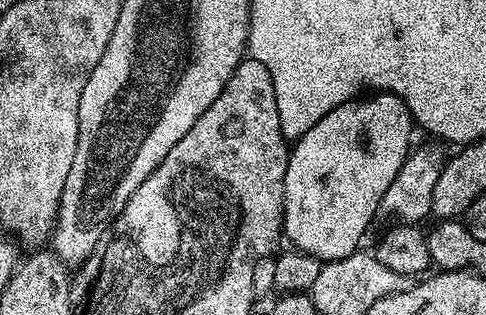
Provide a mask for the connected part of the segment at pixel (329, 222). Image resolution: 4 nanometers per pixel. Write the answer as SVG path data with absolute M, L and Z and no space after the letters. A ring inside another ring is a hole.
M377 91L372 95L362 95L335 107L335 111L327 111L327 115L307 131L307 135L296 138L289 154L285 176L284 240L289 240L292 248L318 257L323 263L338 261L358 252L373 216L378 216L387 187L391 187L395 175L399 175L399 167L403 167L409 158L409 132L412 129L415 129L415 122L405 106L404 97L393 93Z

